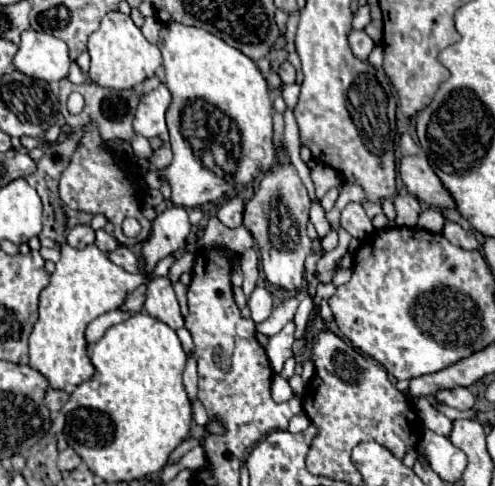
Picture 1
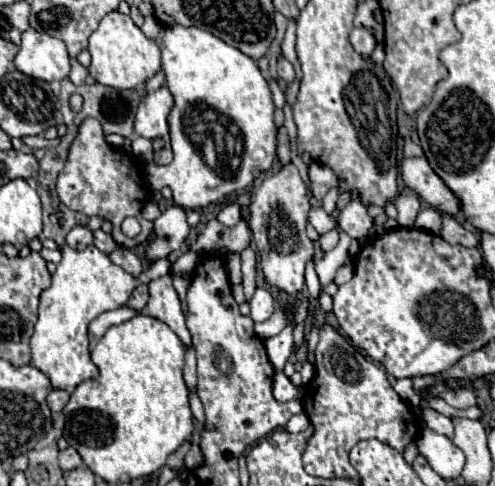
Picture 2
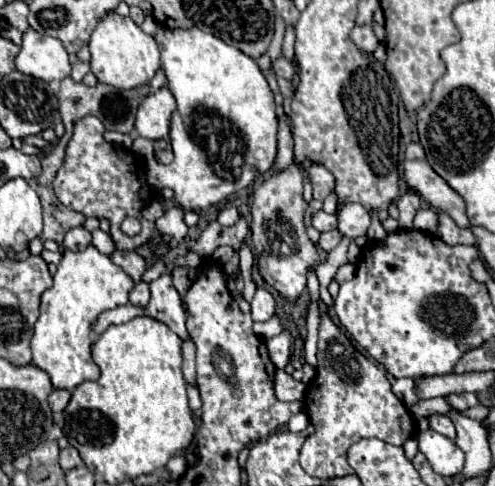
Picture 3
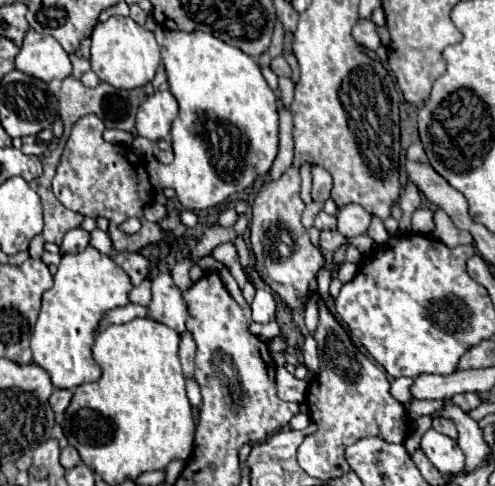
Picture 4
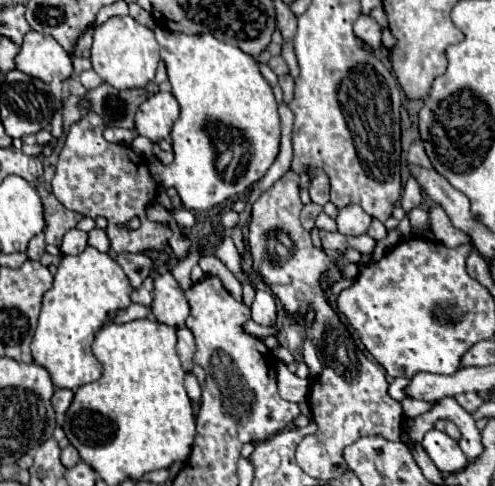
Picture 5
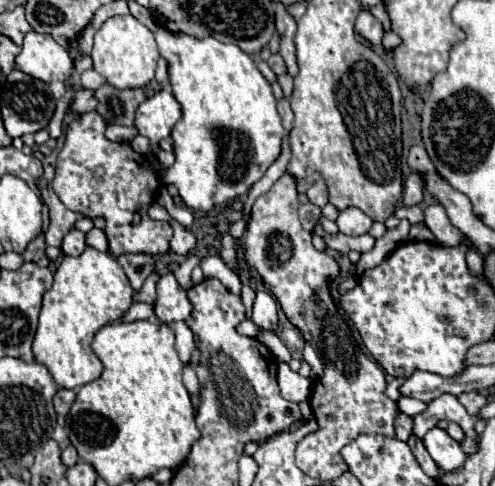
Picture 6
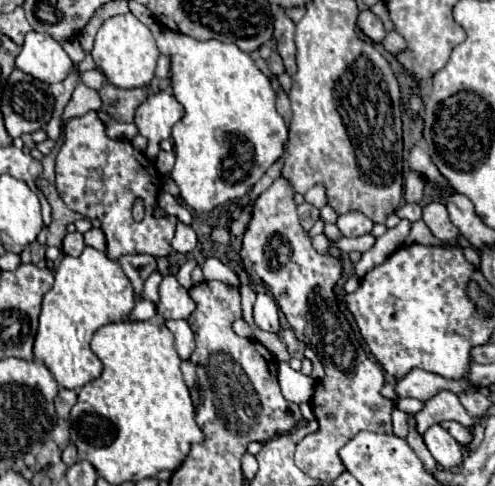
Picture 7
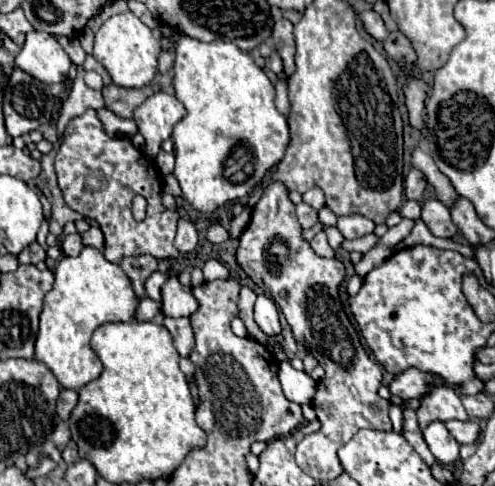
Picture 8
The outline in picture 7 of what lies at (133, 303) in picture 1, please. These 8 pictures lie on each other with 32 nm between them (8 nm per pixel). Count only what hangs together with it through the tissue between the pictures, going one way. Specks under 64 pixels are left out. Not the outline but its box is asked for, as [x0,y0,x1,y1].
[142,272,162,302]

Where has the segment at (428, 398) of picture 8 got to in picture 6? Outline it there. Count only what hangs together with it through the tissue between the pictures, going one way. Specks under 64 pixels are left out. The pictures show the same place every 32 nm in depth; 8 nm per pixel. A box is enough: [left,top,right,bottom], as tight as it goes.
[412,394,478,454]

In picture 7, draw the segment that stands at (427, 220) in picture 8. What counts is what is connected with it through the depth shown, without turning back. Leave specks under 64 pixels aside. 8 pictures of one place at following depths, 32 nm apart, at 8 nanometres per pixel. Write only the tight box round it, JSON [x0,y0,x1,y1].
[422,202,458,242]

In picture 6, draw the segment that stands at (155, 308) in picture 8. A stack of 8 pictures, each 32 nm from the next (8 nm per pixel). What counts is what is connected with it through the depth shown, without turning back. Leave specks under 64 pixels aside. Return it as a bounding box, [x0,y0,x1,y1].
[124,302,152,322]

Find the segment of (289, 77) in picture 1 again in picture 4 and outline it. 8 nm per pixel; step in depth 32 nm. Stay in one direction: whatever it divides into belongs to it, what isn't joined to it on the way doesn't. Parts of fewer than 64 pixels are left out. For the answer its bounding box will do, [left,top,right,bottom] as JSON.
[270,56,290,76]

